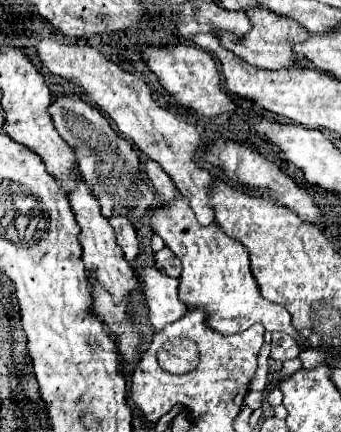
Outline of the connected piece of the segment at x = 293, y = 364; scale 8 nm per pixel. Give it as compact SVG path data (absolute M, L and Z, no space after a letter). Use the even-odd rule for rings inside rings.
M299 357L285 361L283 363L283 368L279 374L278 381L281 382L283 379L286 379L287 377L289 377L289 375L291 375L301 367L302 367L302 363Z

